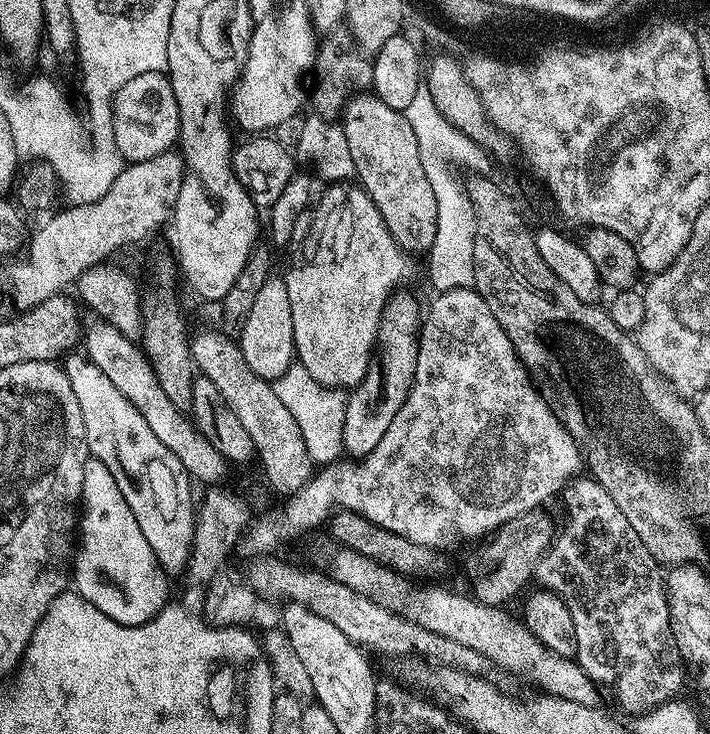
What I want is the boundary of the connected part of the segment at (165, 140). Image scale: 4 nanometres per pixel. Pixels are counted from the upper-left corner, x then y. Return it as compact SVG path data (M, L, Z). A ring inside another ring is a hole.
M151 72L130 78L114 98L112 121L116 145L127 163L146 162L146 158L169 151L180 139L180 115L167 75Z

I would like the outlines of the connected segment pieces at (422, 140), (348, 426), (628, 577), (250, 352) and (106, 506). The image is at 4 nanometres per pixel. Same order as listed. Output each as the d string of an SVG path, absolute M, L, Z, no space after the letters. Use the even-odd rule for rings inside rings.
M421 87L414 102L403 111L404 117L414 126L414 138L418 138L418 150L422 158L422 170L434 186L434 196L438 198L438 226L436 242L430 249L432 256L432 284L440 292L455 288L471 288L476 282L476 236L481 235L482 225L476 218L476 207L469 196L465 181L460 181L452 173L452 164L459 160L476 160L482 155L481 149L463 136L454 125L438 110L427 87Z
M395 299L390 306L388 319L381 327L381 343L378 350L378 368L380 373L369 375L347 397L346 422L344 423L344 452L352 458L363 458L370 455L386 438L390 422L412 393L412 384L416 374L416 363L420 354L418 333L422 328L422 308L414 300Z
M577 478L562 493L568 521L564 529L555 533L547 555L540 560L534 577L541 589L560 596L574 618L576 631L575 659L583 666L585 674L601 689L612 691L614 699L627 714L650 712L667 700L681 695L686 665L674 642L666 576L661 565L642 546L634 526L626 522L626 514L614 506L614 498L597 480Z
M273 274L266 280L240 331L242 332L238 335L238 343L243 357L246 358L247 365L264 380L279 380L289 370L289 366L295 363L293 304L290 302L289 288L283 275Z
M89 458L84 467L82 486L84 495L82 511L78 516L78 551L74 556L75 591L94 606L98 606L102 614L114 618L114 622L126 626L138 626L150 622L162 611L165 604L169 603L169 573L160 567L154 550L150 548L150 542L146 540L146 534L142 532L142 526L138 524L138 518L134 516L134 510L126 504L126 498L122 496L122 490L114 480L114 474L106 465Z

